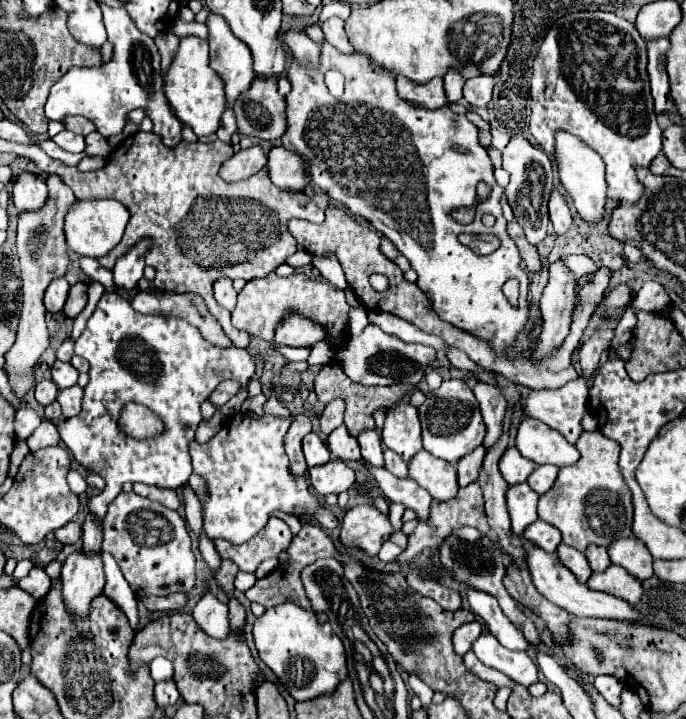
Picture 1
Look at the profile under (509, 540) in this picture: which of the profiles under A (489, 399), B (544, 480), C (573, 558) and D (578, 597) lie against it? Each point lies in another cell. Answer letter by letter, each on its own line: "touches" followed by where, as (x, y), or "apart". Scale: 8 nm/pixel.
A: touches (502, 428)
B: apart
C: apart
D: touches (523, 549)

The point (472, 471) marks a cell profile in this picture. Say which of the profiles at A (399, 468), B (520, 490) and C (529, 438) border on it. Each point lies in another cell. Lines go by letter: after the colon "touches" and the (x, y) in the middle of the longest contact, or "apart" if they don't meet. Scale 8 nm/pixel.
A: apart
B: apart
C: apart

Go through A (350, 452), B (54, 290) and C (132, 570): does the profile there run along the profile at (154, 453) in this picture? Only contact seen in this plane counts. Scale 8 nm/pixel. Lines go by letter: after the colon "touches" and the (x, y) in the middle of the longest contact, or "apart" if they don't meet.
A: apart
B: apart
C: touches (107, 508)

